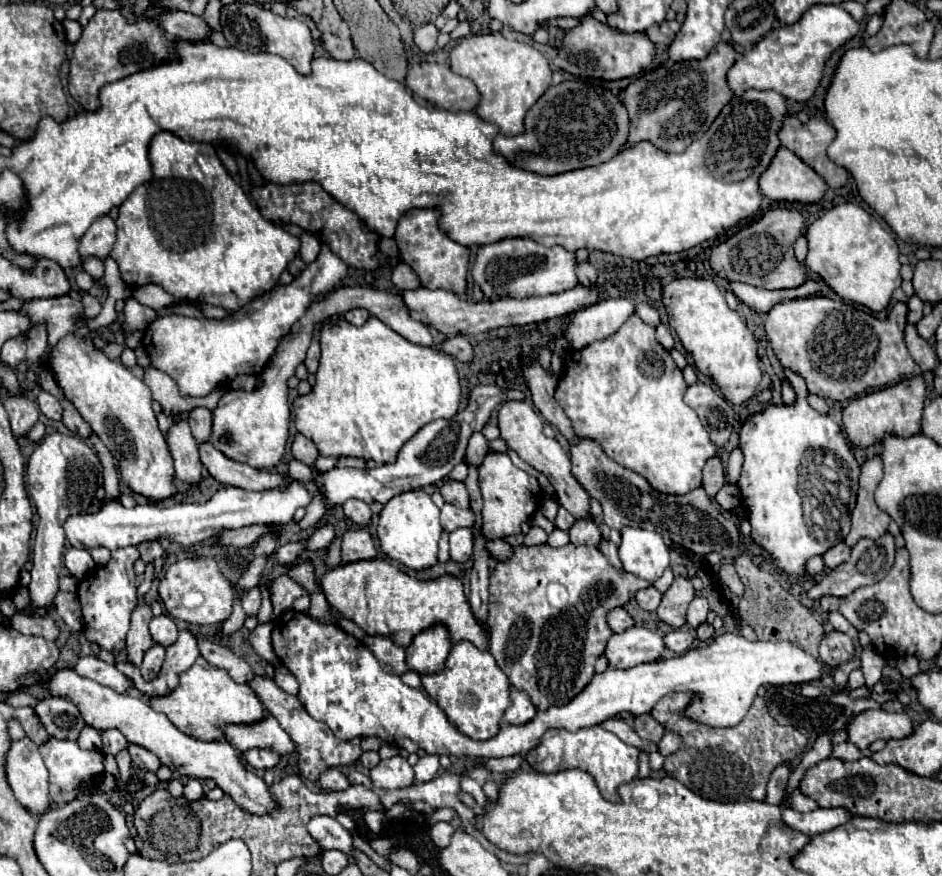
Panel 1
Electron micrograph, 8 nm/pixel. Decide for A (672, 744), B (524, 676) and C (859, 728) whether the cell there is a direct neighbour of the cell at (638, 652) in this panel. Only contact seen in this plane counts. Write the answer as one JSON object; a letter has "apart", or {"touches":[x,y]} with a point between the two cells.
{"A":"apart","B":{"touches":[607,642]},"C":"apart"}

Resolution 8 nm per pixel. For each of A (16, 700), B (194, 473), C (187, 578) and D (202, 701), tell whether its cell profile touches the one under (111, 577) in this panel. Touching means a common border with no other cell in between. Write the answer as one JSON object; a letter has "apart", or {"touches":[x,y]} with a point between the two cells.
{"A":"apart","B":"apart","C":"apart","D":"apart"}

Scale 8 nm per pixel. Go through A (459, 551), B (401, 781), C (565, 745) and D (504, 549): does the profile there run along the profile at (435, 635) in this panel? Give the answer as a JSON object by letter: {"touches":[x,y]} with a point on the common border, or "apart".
{"A":"apart","B":"apart","C":"apart","D":"apart"}

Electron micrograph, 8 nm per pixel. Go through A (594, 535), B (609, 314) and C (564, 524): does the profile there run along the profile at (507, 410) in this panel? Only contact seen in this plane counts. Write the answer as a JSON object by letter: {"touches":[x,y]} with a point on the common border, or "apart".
{"A":{"touches":[583,519]},"B":"apart","C":{"touches":[568,511]}}

